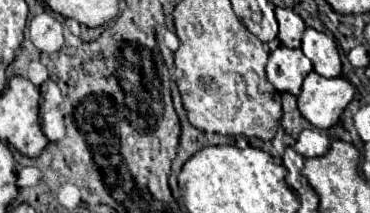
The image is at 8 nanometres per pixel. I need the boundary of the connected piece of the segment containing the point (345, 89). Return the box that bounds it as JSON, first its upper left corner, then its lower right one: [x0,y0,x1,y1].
[298,73,354,129]

